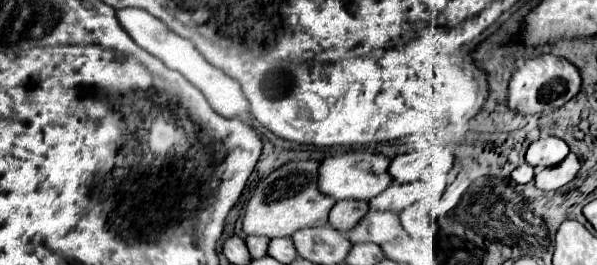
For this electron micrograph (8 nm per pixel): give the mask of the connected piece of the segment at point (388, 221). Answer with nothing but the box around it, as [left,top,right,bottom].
[348,211,402,243]

